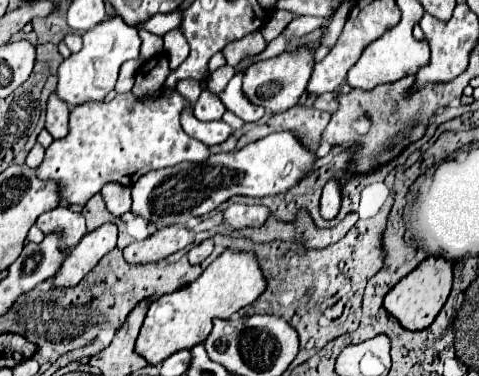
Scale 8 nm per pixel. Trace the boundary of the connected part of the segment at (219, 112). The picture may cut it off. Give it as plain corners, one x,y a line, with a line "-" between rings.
203,90
199,100
195,102
195,118
197,120
203,120
203,122
211,122
211,120
221,120
221,116
225,114
225,108
221,104
221,100
209,92
209,90

